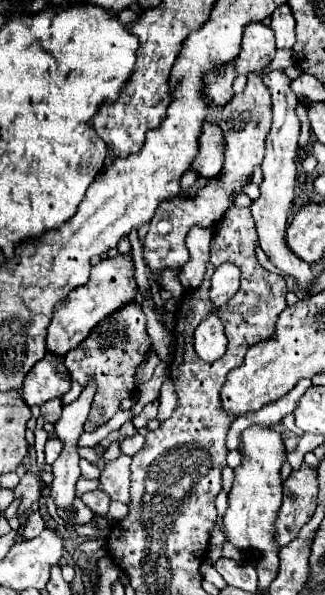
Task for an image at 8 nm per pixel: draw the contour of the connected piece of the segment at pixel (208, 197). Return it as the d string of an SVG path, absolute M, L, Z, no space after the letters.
M248 73L248 85L246 89L234 97L234 101L220 111L220 129L224 133L224 167L222 171L212 177L206 187L202 187L196 195L188 197L184 193L178 193L178 197L170 197L170 201L164 201L158 211L154 213L150 221L150 231L144 237L144 261L148 263L152 271L152 279L158 283L158 277L164 269L176 269L180 271L182 265L188 261L188 249L186 249L186 235L192 227L212 229L220 223L224 213L232 207L234 195L242 193L244 185L252 181L254 167L262 165L264 157L264 139L270 131L272 123L272 103L270 103L270 91L266 85L262 85L262 77L258 73Z

